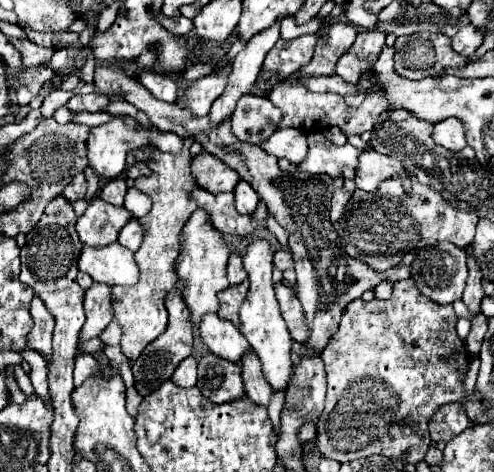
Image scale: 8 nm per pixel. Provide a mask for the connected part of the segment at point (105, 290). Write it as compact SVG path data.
M97 282L85 292L87 320L79 332L79 346L87 340L99 338L99 334L105 330L105 326L113 320L113 314L109 308L109 292L111 292L111 286L97 284Z

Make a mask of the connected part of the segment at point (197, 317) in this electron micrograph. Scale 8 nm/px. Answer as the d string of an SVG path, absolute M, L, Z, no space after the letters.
M195 210L189 222L181 232L181 252L177 258L177 276L183 282L181 296L191 312L191 322L199 340L199 324L205 314L219 312L217 292L229 286L227 282L227 260L229 260L229 246L225 244L223 236L209 224L209 216L201 210Z

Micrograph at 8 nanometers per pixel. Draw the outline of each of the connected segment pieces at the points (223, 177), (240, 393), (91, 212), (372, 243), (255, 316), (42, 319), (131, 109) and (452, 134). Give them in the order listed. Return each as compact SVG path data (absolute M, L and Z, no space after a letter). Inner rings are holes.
M205 150L193 158L191 174L195 176L197 186L205 188L207 192L233 192L239 182L237 172L229 170L221 160Z
M213 354L199 358L197 386L201 394L213 404L231 402L245 396L241 366L229 364L227 360L221 360L219 356L213 356Z
M93 198L87 210L77 216L77 234L85 246L101 248L117 240L121 228L131 220L125 208L117 208L101 198Z
M385 180L373 194L355 190L345 208L345 216L335 224L335 230L349 256L365 260L373 270L387 270L397 266L407 252L431 246L433 242L449 240L455 246L465 248L475 236L477 222L477 214L455 210L429 186L413 182L413 192L407 194L397 180Z
M255 238L249 246L247 252L243 256L243 266L249 274L249 294L241 306L241 334L249 340L251 348L255 350L255 354L259 356L261 364L263 364L263 372L265 378L269 380L269 384L273 386L273 390L285 388L289 382L289 376L293 374L293 362L289 358L291 352L291 334L287 330L287 324L279 312L279 304L275 300L275 292L273 292L273 280L271 280L271 270L273 270L273 250L269 240L265 238Z
M37 296L31 300L31 316L33 316L33 328L27 336L27 348L37 350L43 356L49 356L51 348L51 336L53 336L53 318L49 312L45 312L45 304Z
M126 100L111 101L107 108L107 112L110 114L129 115L137 119L141 124L149 126L154 131L158 131L144 112L141 112Z
M447 118L447 120L437 122L437 126L433 128L433 138L437 140L437 144L441 144L453 152L461 152L467 146L465 126L457 118Z

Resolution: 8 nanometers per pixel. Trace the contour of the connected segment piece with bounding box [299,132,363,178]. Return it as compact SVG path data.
M321 132L309 134L307 140L309 140L309 156L305 158L305 162L299 164L299 168L305 172L329 174L331 178L337 178L341 176L345 164L353 164L353 168L357 168L359 154L363 154L363 150L351 144L337 146L325 140Z

